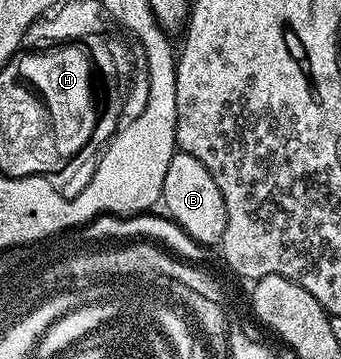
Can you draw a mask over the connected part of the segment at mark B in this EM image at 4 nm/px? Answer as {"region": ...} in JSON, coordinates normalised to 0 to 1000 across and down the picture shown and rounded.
{"region":[[[519,421],[499,443],[499,465],[487,465],[487,499],[469,535],[475,571],[484,571],[490,602],[513,616],[578,685],[642,685],[651,655],[663,643],[663,565],[651,554],[651,532],[639,532],[639,510],[628,510],[628,487],[569,443],[569,432]]]}

